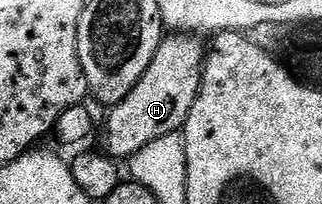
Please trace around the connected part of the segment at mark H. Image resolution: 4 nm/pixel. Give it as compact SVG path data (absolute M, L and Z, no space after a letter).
M193 33L163 38L156 57L152 57L152 65L148 65L144 77L140 77L136 89L132 89L124 101L113 104L105 116L106 136L100 147L111 159L128 161L140 153L148 141L156 141L156 137L173 135L185 128L188 113L192 113L192 105L196 105L196 97L202 88L202 72L208 54L207 44L202 42Z

